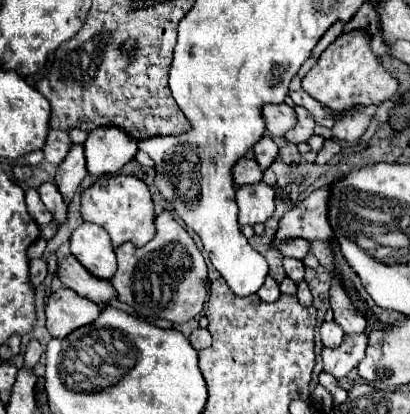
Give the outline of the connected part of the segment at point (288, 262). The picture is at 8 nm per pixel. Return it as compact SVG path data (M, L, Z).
M284 257L284 271L286 271L286 275L294 281L294 283L300 283L302 279L304 279L304 271L306 271L306 267L304 267L304 263L300 261L300 259L290 259L290 257Z

